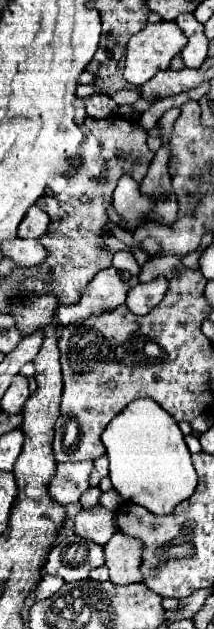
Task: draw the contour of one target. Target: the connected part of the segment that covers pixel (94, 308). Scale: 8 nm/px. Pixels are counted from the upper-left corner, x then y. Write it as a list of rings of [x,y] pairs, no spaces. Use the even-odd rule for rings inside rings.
[[[108,267],[92,277],[80,295],[76,305],[60,305],[56,309],[56,325],[66,327],[70,323],[84,321],[92,315],[102,315],[124,305],[132,281],[124,281],[116,267]]]

